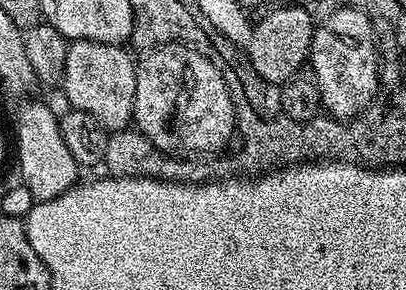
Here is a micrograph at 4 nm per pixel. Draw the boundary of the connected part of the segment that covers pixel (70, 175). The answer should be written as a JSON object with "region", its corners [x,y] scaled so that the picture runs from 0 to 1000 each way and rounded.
{"region":[[[59,348],[47,366],[59,379],[59,397],[49,397],[49,521],[59,521],[59,545],[44,559],[52,603],[47,614],[74,638],[79,659],[89,659],[89,693],[133,686],[140,672],[155,672],[190,628],[190,555],[182,538],[167,548],[175,521],[172,514],[158,521],[165,493],[148,448],[150,414],[143,407],[128,424],[143,397],[118,397],[121,359],[116,352]]]}

